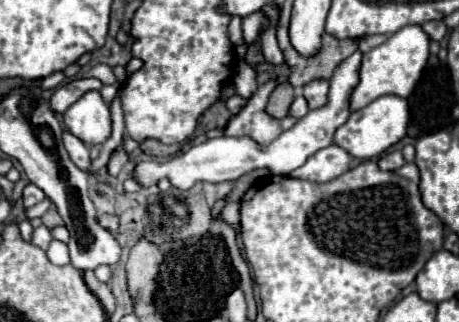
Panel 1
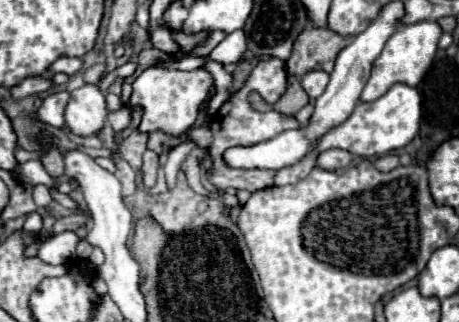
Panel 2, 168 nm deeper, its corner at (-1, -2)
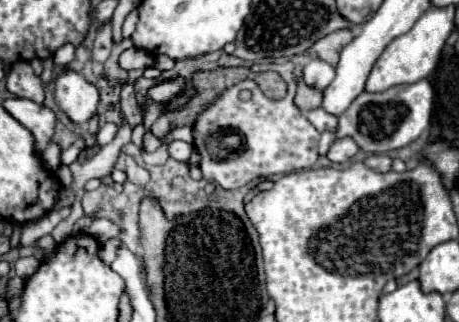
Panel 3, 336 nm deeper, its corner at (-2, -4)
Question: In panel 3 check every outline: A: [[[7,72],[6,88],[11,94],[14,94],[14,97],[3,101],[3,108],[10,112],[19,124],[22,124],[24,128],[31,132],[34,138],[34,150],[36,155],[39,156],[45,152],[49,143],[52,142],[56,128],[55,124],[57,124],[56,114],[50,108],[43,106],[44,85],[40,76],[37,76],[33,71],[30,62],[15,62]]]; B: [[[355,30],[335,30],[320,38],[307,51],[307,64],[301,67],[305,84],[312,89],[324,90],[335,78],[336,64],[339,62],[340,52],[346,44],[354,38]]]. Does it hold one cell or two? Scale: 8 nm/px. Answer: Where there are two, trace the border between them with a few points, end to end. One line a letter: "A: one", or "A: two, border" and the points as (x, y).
A: two, border (14, 97), (24, 97), (42, 104)
B: two, border (307, 58), (312, 56), (318, 57), (333, 67)

